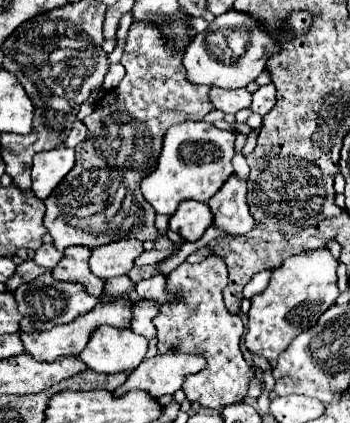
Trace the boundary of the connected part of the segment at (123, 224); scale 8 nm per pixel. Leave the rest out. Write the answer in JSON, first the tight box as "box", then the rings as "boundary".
{"box":[44,21,212,265],"boundary":[[[138,21],[132,23],[126,37],[124,57],[120,63],[126,69],[126,77],[120,81],[116,89],[106,91],[98,99],[94,111],[84,119],[84,125],[88,127],[88,135],[76,147],[74,169],[70,171],[70,175],[66,175],[66,179],[62,179],[62,183],[44,201],[46,203],[44,225],[48,227],[48,233],[52,235],[58,251],[64,251],[70,245],[84,245],[88,249],[96,249],[100,245],[106,245],[124,237],[152,241],[154,249],[140,255],[140,265],[154,265],[162,261],[164,257],[168,257],[172,241],[158,233],[154,225],[156,211],[154,207],[150,207],[150,203],[146,203],[140,191],[140,181],[146,175],[150,175],[150,171],[154,171],[160,149],[162,149],[162,139],[168,127],[182,121],[200,121],[212,111],[210,99],[208,99],[208,93],[212,87],[196,85],[186,79],[182,55],[166,47],[166,37],[162,37],[162,31],[158,31],[154,23],[138,23]]]}

